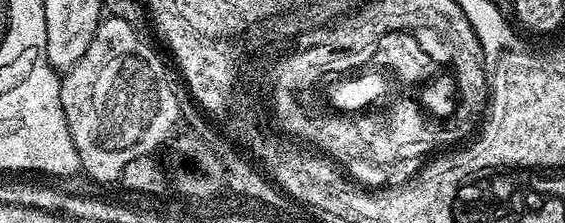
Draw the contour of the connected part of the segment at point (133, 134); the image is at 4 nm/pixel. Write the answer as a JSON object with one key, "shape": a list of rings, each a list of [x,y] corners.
{"shape":[[[114,17],[102,18],[101,24],[95,29],[95,37],[91,41],[91,45],[87,45],[87,53],[83,53],[81,60],[69,68],[68,71],[64,72],[63,78],[61,79],[61,104],[63,105],[63,113],[67,121],[67,129],[71,133],[71,141],[75,141],[75,149],[81,158],[81,171],[84,174],[89,174],[93,179],[98,179],[101,183],[109,183],[112,179],[113,182],[120,180],[127,161],[135,161],[135,157],[156,152],[156,147],[172,133],[177,119],[179,123],[178,92],[173,92],[173,87],[169,84],[169,75],[165,72],[164,61],[148,47],[149,45],[146,40],[136,35],[132,26],[127,21]]]}

